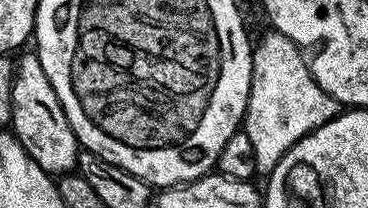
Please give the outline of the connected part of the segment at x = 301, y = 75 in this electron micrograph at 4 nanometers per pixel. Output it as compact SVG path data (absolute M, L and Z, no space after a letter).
M276 31L256 42L253 50L253 74L249 102L245 108L243 132L253 148L257 173L268 175L279 159L299 139L323 127L339 112L339 102L323 91L309 70L306 54L287 35Z

